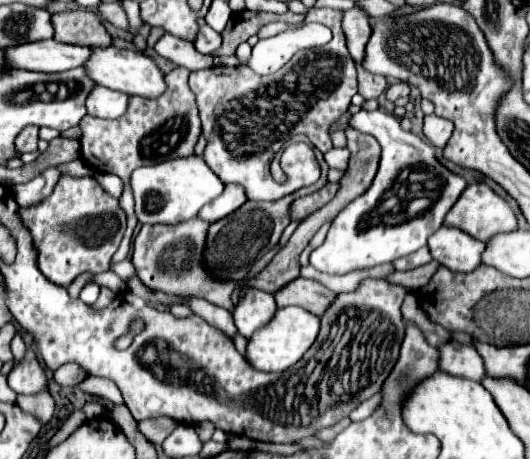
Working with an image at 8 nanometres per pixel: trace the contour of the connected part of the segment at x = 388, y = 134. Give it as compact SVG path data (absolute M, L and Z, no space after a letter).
M361 109L359 113L355 113L351 117L349 123L353 129L363 131L373 135L379 145L381 145L381 163L379 163L379 171L371 183L371 187L357 199L353 199L331 223L331 229L323 241L323 245L319 245L315 251L311 251L309 263L321 271L321 273L329 273L329 275L345 275L353 269L365 269L365 267L377 267L383 263L391 263L399 257L407 257L411 253L415 253L417 249L427 245L427 239L443 225L445 215L449 213L449 209L455 205L455 201L459 199L459 195L463 193L463 189L469 185L467 179L463 175L457 175L453 171L449 171L437 157L435 157L435 147L411 133L401 129L399 125L399 117L395 117L393 113L383 113L383 111L365 111Z

